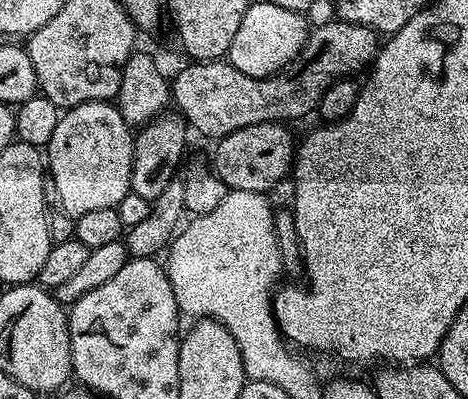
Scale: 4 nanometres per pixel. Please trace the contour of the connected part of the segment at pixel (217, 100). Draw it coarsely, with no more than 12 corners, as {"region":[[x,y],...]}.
{"region":[[314,26],[262,79],[190,62],[171,99],[210,141],[312,116],[336,79],[377,58],[378,32]]}

